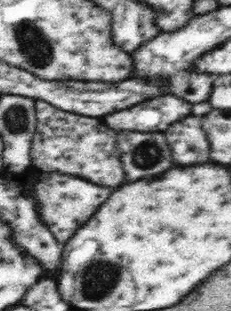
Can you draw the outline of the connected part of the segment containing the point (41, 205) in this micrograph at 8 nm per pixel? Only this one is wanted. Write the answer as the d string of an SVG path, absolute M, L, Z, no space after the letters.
M44 172L39 174L39 178L41 180L36 184L34 193L36 209L41 222L45 222L44 225L55 235L59 244L65 244L67 238L71 238L77 228L81 228L113 192L113 188L101 188L89 180L73 175Z

